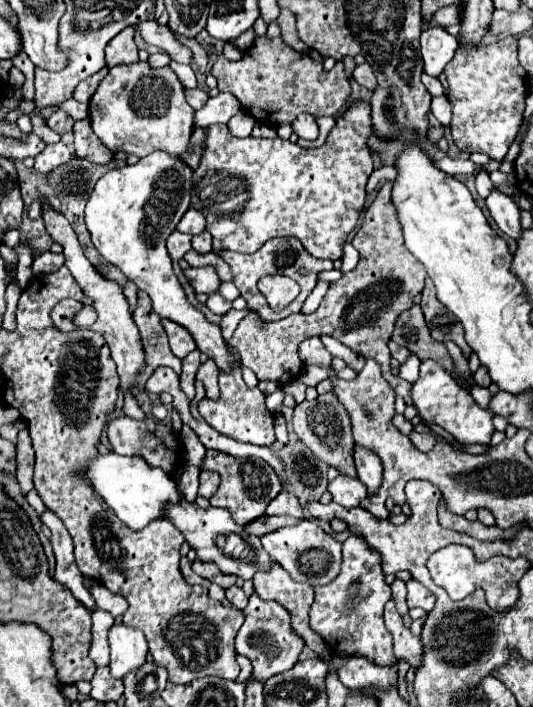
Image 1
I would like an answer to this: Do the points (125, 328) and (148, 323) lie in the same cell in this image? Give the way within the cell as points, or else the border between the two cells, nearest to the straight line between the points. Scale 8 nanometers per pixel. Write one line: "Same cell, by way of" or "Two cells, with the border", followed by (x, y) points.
Two cells, with the border (132, 310), (133, 319), (135, 320), (135, 325), (139, 328), (145, 350), (145, 367), (139, 373), (136, 388)

